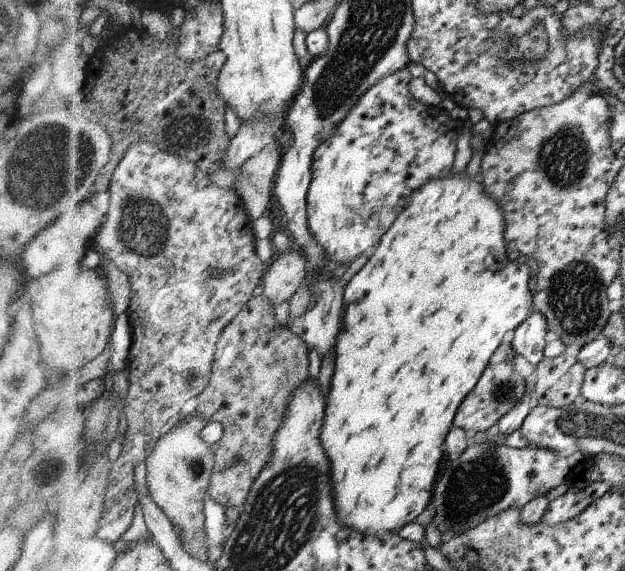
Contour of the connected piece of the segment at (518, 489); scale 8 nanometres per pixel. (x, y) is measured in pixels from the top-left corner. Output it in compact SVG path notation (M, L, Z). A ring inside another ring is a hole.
M496 424L487 429L484 432L488 437L486 442L476 442L471 447L466 448L466 451L458 459L451 460L452 463L446 467L444 475L440 476L439 485L435 489L436 499L433 499L436 503L436 515L434 515L433 522L441 533L448 533L448 531L464 533L464 531L470 531L472 527L476 527L480 521L486 521L504 509L523 508L534 497L544 495L550 489L563 483L570 471L585 459L586 454L584 452L562 457L560 454L540 448L514 448L507 445L496 445L492 436L500 435L498 428Z

